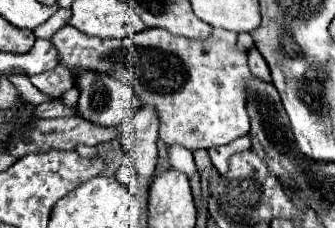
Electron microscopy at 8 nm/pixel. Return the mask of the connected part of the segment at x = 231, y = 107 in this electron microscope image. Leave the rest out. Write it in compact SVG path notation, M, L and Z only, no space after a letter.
M64 26L52 36L52 42L60 52L60 60L66 68L76 68L78 72L96 70L126 80L136 90L142 104L156 108L160 116L160 138L166 144L180 144L188 150L198 150L198 148L208 150L212 146L230 144L232 140L246 136L250 130L250 122L246 114L246 80L252 78L252 74L248 70L246 50L236 48L236 38L238 38L236 32L228 32L222 28L214 28L210 38L206 38L204 42L184 36L172 36L162 28L148 28L124 40L114 40L114 38L104 40L82 34L72 26Z

